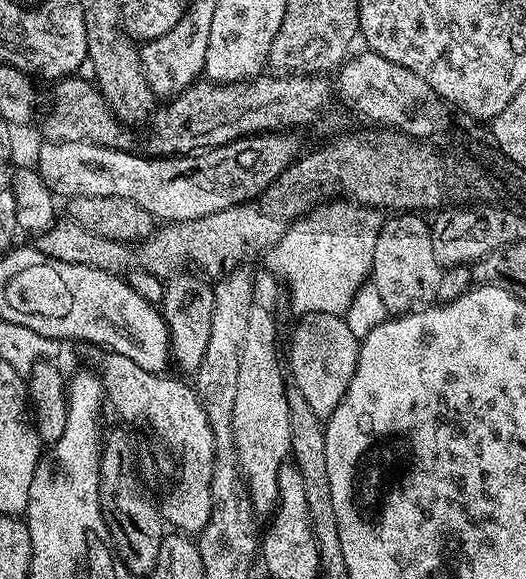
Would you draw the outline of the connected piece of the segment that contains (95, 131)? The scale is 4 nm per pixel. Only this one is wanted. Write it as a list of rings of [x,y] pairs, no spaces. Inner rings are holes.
[[[67,77],[59,79],[50,91],[50,104],[42,115],[42,139],[51,143],[60,141],[85,141],[101,147],[118,147],[124,125],[112,113],[106,98],[89,78]]]

